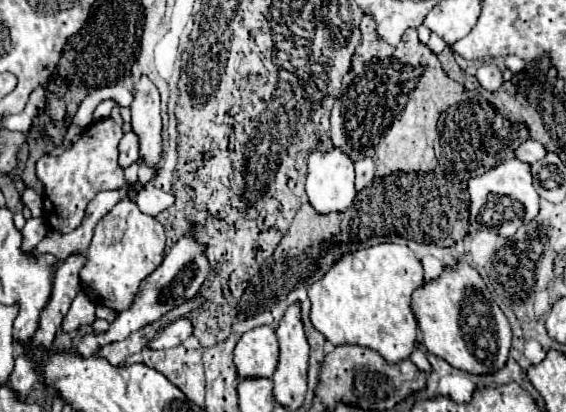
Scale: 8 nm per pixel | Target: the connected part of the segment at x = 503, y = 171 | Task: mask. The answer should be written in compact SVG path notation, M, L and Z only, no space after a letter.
M512 158L508 162L498 164L496 168L484 172L482 176L470 178L468 194L470 194L470 198L480 198L480 200L472 200L472 204L470 204L470 222L472 222L472 226L478 226L476 216L482 210L482 206L486 204L490 194L514 196L514 198L534 198L534 194L538 194L538 192L532 186L530 164Z

